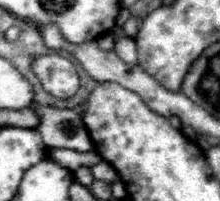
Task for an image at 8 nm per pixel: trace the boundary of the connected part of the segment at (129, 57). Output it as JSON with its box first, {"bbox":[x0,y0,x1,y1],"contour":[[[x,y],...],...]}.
{"bbox":[113,34,137,64],"contour":[[[113,34],[113,50],[119,54],[119,58],[127,64],[137,64],[137,48],[135,40],[127,36],[115,36]]]}

